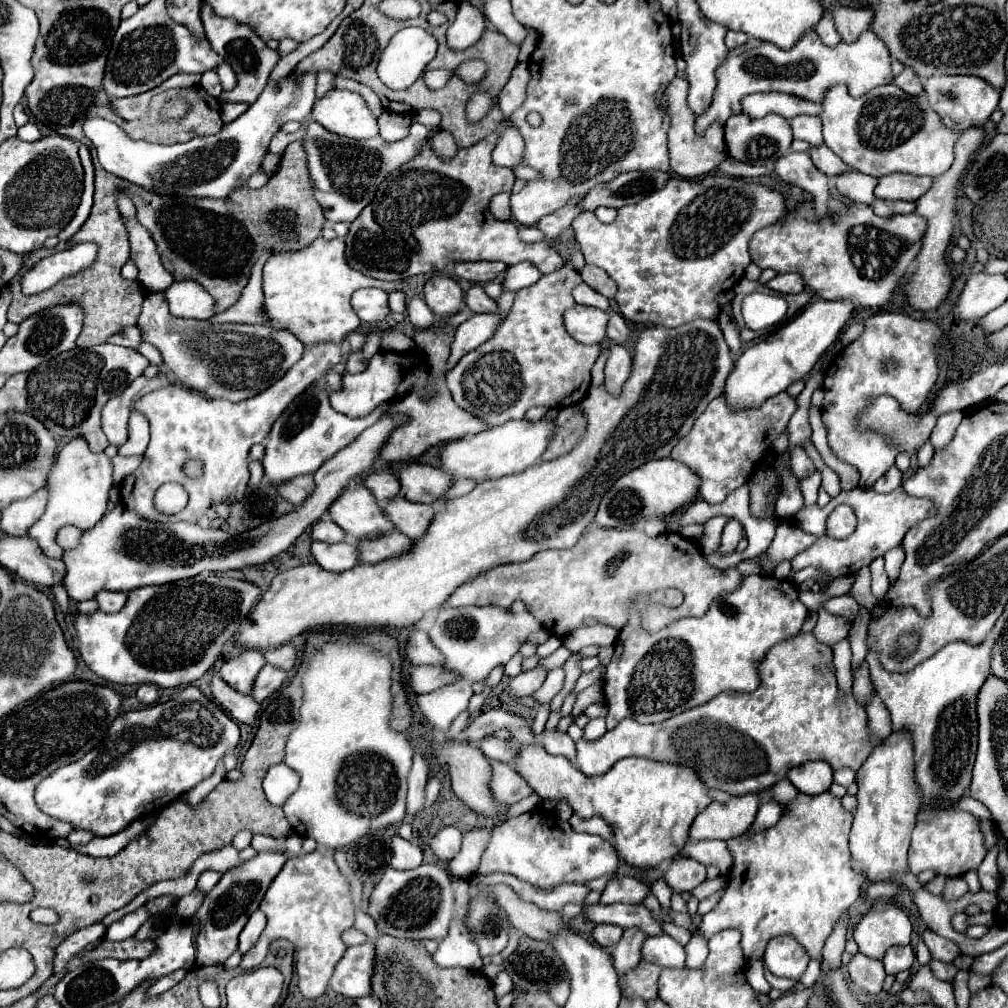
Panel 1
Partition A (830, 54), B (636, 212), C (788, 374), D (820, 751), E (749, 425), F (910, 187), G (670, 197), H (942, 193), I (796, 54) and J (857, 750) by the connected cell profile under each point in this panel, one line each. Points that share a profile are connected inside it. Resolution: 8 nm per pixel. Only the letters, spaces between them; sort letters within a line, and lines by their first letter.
A I
B G
C
D J
E
F
H

